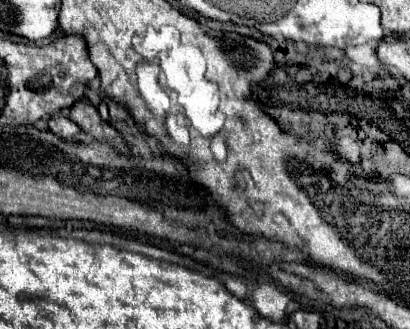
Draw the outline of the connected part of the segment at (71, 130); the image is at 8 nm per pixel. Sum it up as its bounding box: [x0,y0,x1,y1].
[48,114,80,142]

